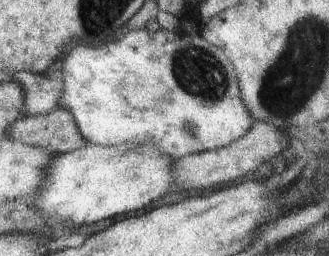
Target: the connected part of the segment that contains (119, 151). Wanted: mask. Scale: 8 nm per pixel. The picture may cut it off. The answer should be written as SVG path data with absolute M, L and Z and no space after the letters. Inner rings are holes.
M120 143L111 147L90 145L67 153L56 154L53 163L47 171L47 180L41 187L34 202L24 201L25 206L36 206L38 214L46 214L54 218L72 220L74 224L96 224L110 218L120 219L129 215L144 212L157 204L158 198L166 196L174 190L175 170L170 155L154 151L152 146Z

